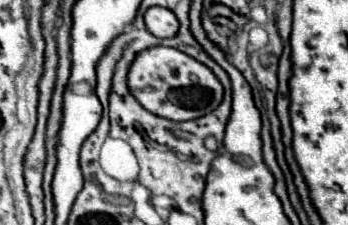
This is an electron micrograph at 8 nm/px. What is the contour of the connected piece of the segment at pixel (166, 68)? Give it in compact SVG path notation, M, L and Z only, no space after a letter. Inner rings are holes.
M155 46L137 54L137 60L131 64L127 78L133 96L139 100L143 108L161 118L177 122L201 118L213 112L223 102L225 92L223 84L211 72L211 68L187 56L185 52L167 46Z

